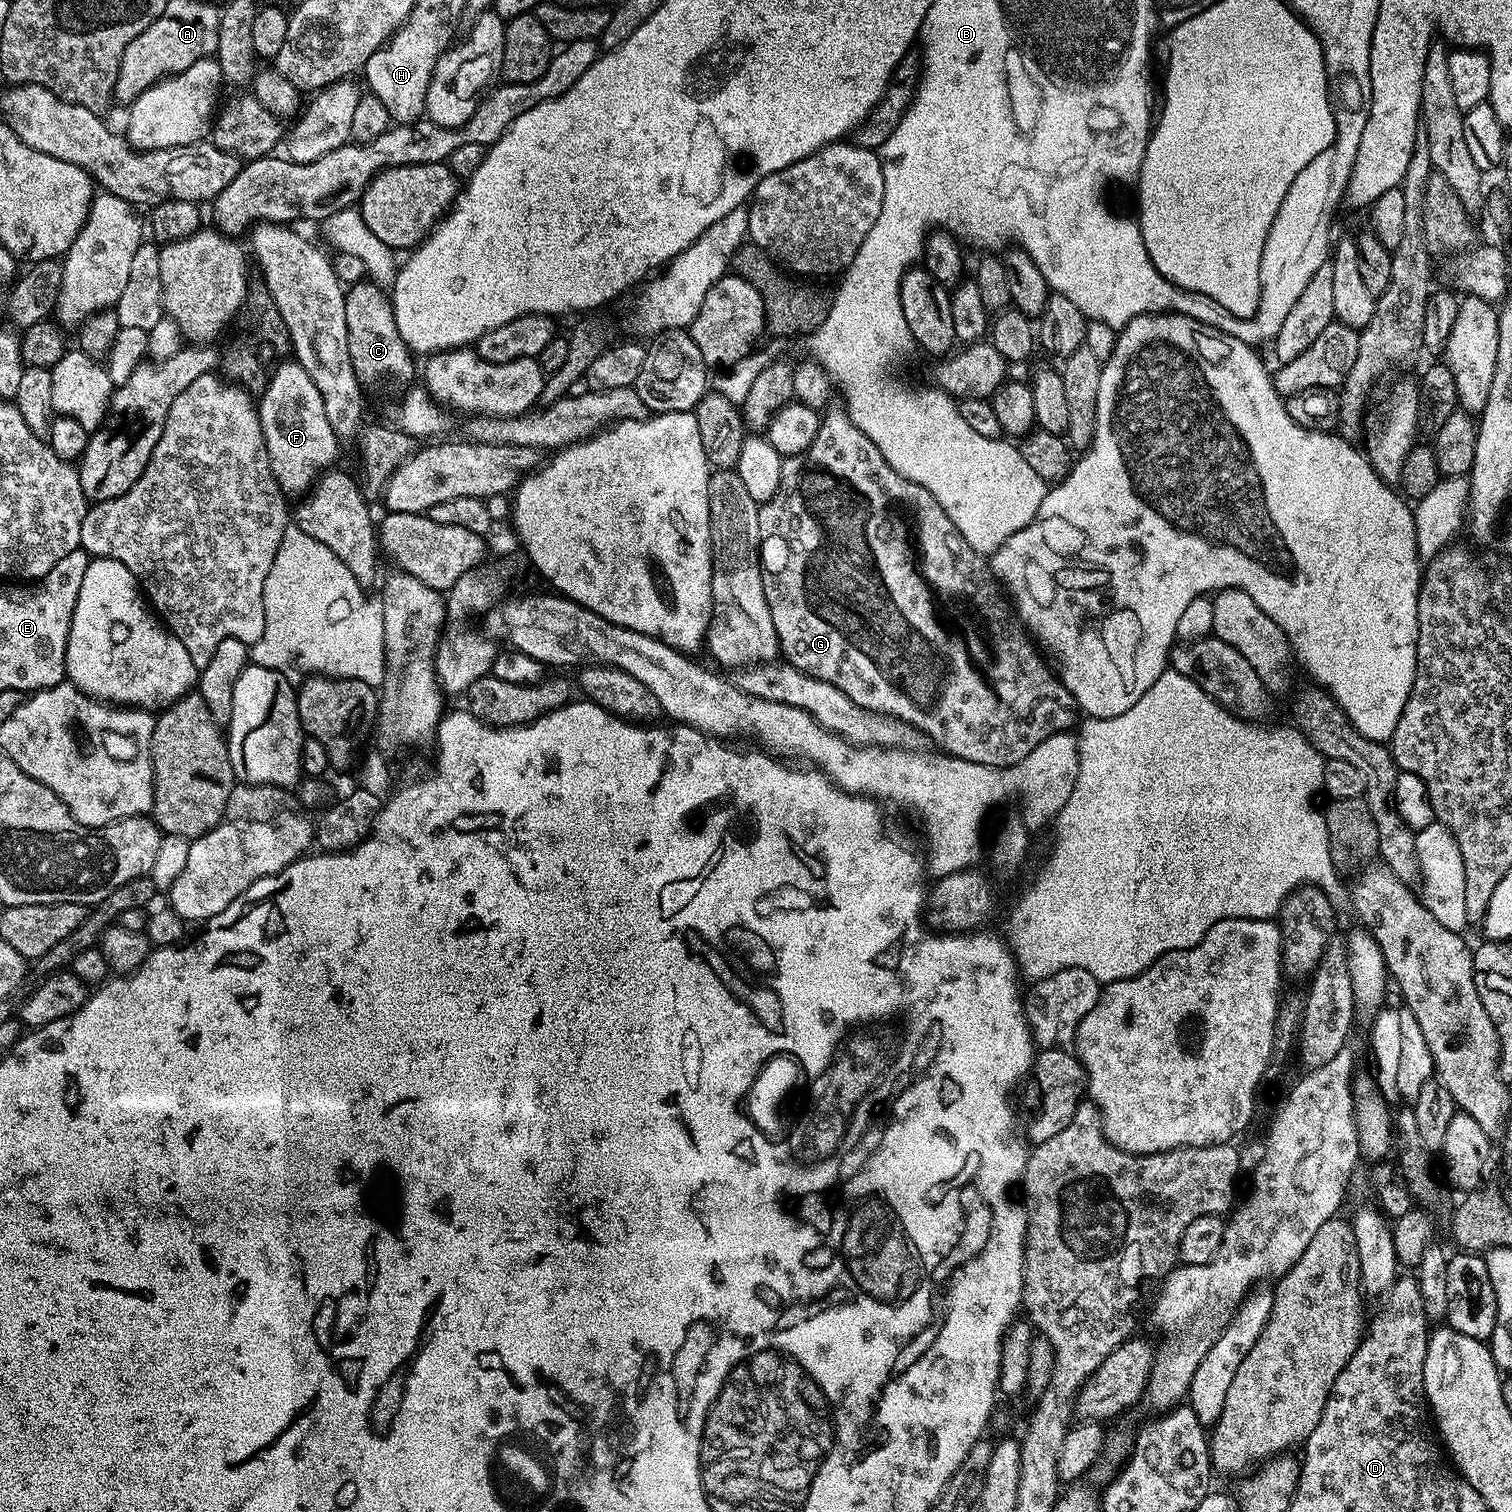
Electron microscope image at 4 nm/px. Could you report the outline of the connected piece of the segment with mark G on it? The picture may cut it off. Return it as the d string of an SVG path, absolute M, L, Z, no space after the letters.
M840 410L821 419L818 434L805 452L785 456L783 461L782 478L776 493L760 504L760 567L764 570L766 596L770 602L776 634L796 642L797 669L807 672L809 676L817 676L822 682L830 682L830 686L842 690L850 702L868 712L894 716L903 724L912 725L927 739L929 736L934 743L941 744L944 747L941 749L947 755L995 768L1017 764L1042 742L1046 742L1046 738L1071 729L1071 724L1077 723L1078 705L1070 690L1066 690L1060 677L1046 663L1045 657L1020 623L1009 597L993 576L989 561L985 557L983 560L968 545L969 537L956 531L954 522L950 522L946 510L942 510L940 503L933 498L931 489L918 486L895 472L886 458L882 458L878 446L874 446L874 442L870 442L870 438L866 438L866 434L862 434L862 430L858 430L858 426L854 426L854 422Z

